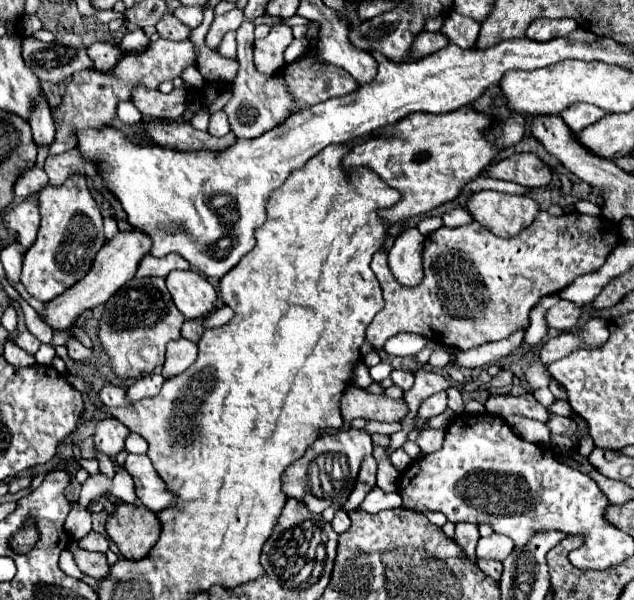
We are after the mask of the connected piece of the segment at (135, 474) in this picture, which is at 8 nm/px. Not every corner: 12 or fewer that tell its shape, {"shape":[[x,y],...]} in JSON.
{"shape":[[127,455],[137,499],[153,513],[175,503],[147,455]]}

